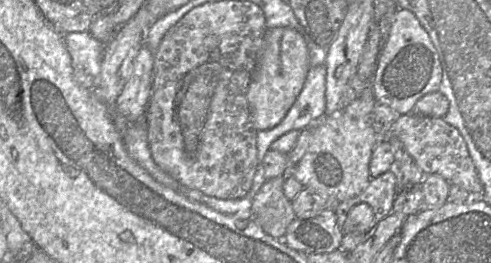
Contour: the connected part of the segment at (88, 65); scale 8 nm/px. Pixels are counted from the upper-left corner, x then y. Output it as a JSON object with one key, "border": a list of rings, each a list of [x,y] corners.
{"border":[[[88,31],[66,34],[65,43],[74,71],[85,70],[93,77],[97,77],[100,73],[106,43],[96,39]]]}

